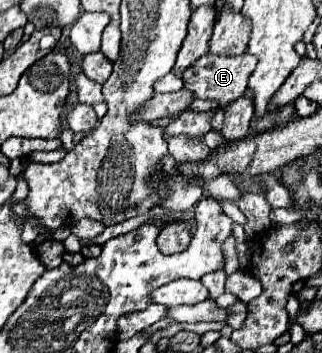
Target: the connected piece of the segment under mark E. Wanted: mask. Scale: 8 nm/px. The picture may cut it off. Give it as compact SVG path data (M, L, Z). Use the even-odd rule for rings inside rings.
M206 53L204 57L194 61L182 73L182 81L184 81L184 87L188 91L192 91L194 97L198 97L198 99L216 99L220 103L220 107L222 107L222 105L228 105L230 101L234 101L234 99L238 99L238 97L242 97L246 93L248 77L252 75L256 63L258 63L258 57L254 57L250 53L242 53L238 57Z

